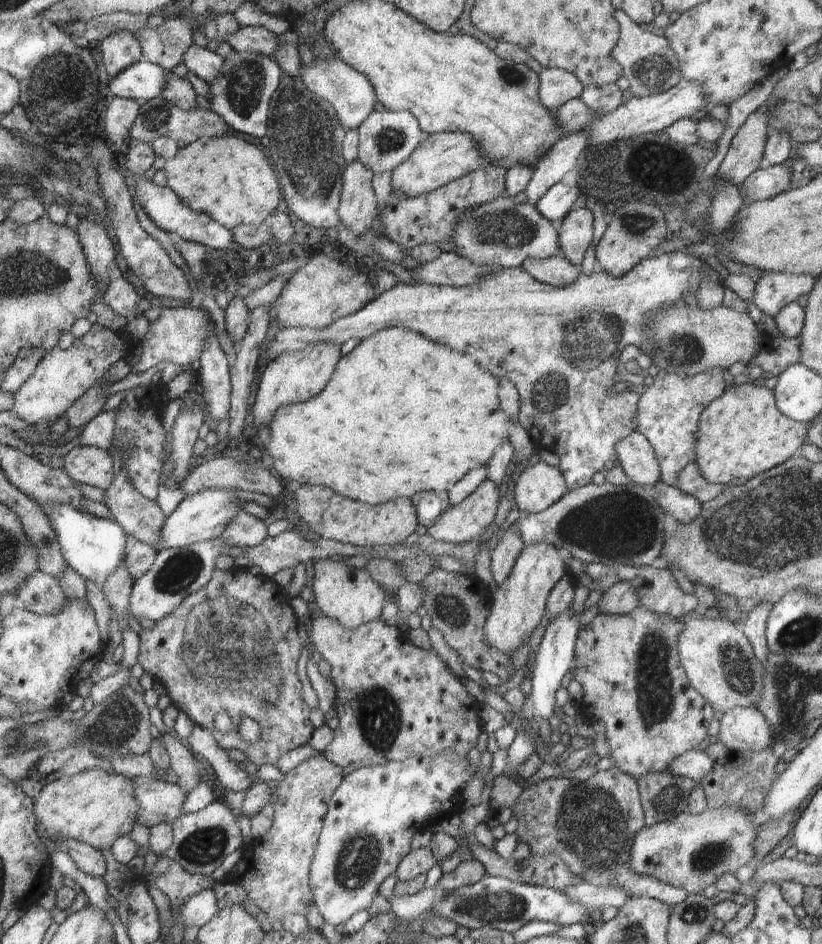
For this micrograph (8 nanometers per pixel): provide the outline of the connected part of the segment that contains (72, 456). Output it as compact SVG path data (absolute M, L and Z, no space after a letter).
M78 445L63 459L64 470L76 483L98 486L105 491L115 477L114 464L108 450Z

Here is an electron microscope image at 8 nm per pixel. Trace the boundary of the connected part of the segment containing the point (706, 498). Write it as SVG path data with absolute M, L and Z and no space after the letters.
M690 463L681 470L677 487L684 493L693 496L701 504L714 500L727 490L729 485L711 483L704 478L701 468L696 463Z

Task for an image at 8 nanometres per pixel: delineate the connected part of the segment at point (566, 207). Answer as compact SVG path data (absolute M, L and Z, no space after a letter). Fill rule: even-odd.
M560 181L554 186L551 186L543 195L542 198L535 204L536 210L545 219L551 220L557 225L570 211L574 202L581 195L581 189L584 184L580 183L574 187L568 187Z

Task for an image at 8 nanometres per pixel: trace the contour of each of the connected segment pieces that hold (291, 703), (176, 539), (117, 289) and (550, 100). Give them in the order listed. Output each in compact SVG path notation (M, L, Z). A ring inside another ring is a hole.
M235 565L226 570L215 568L212 571L211 579L204 587L184 599L170 614L155 621L155 625L152 626L152 628L143 628L142 631L138 633L140 643L139 652L135 661L138 662L148 674L151 674L154 680L160 680L160 682L162 682L164 688L168 691L168 696L172 702L174 702L178 710L185 712L194 723L204 727L223 749L230 750L230 748L236 748L236 750L244 752L247 758L254 762L258 768L266 765L276 766L276 762L278 762L286 752L290 752L290 750L294 750L294 748L298 748L298 746L308 744L308 740L310 740L312 732L315 730L309 719L312 708L302 699L302 684L296 674L296 670L298 670L296 664L298 664L302 642L297 634L297 618L294 615L290 601L291 598L286 594L285 589L265 575L254 575L250 573L249 570ZM218 712L227 712L233 722L232 729L227 733L222 732L214 725L214 716L216 716ZM243 716L255 720L260 725L261 737L256 744L248 744L240 738L237 728Z
M208 489L206 491L189 494L179 503L176 509L166 517L161 526L161 543L153 549L159 553L163 550L184 548L193 544L216 539L221 536L224 527L242 509L238 508L240 499L237 499L234 489Z
M122 277L109 282L101 301L105 305L108 304L116 314L125 316L130 320L134 318L134 312L140 298L132 284Z
M542 69L538 75L538 96L542 106L555 112L566 101L578 99L584 90L583 84L562 69Z

